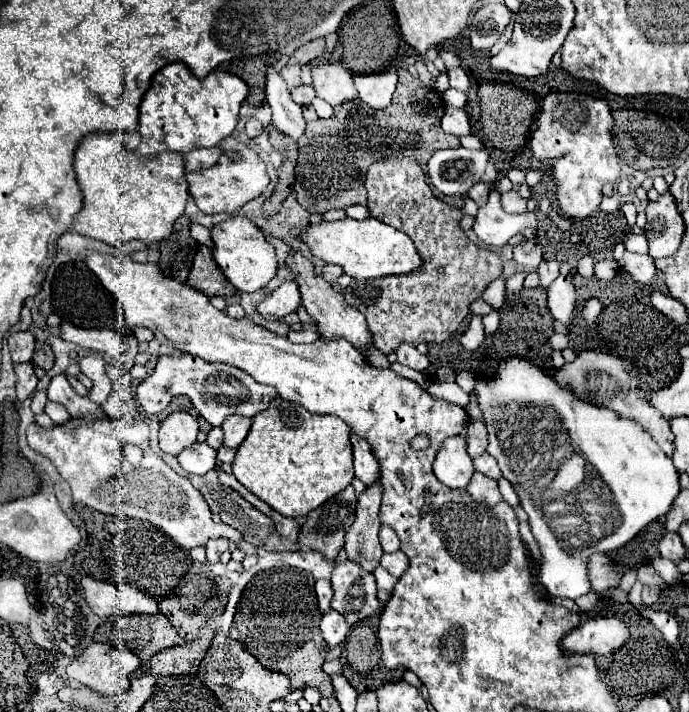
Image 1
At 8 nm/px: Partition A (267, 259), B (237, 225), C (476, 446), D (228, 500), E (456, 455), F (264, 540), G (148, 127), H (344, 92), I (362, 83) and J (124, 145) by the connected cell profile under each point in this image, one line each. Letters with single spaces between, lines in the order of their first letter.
A B
C
D F
E
G
H
I
J

